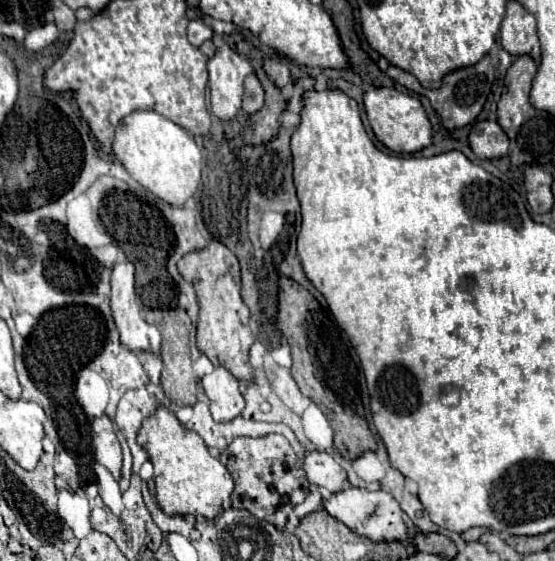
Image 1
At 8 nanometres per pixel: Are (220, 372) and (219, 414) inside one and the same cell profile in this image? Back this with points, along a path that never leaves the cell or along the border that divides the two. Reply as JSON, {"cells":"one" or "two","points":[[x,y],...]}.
{"cells":"one","points":[[222,413]]}

